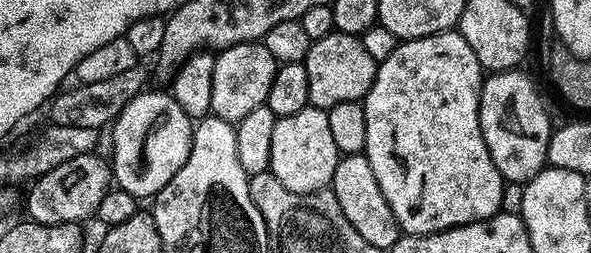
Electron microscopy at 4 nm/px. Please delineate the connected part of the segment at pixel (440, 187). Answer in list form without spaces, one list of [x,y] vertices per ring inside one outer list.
[[[458,31],[435,33],[422,39],[414,39],[397,44],[394,55],[390,59],[379,62],[376,78],[370,91],[362,102],[366,111],[366,143],[364,156],[367,157],[370,167],[374,167],[374,179],[378,179],[378,187],[382,187],[382,195],[386,195],[386,203],[390,203],[390,211],[394,211],[394,219],[401,230],[408,235],[421,233],[441,233],[444,229],[453,229],[459,225],[469,225],[475,221],[484,221],[488,217],[501,212],[504,201],[504,176],[494,167],[494,159],[490,159],[490,151],[486,151],[486,143],[482,139],[480,126],[480,86],[482,84],[482,70],[478,63],[478,55],[470,51],[470,43]]]

